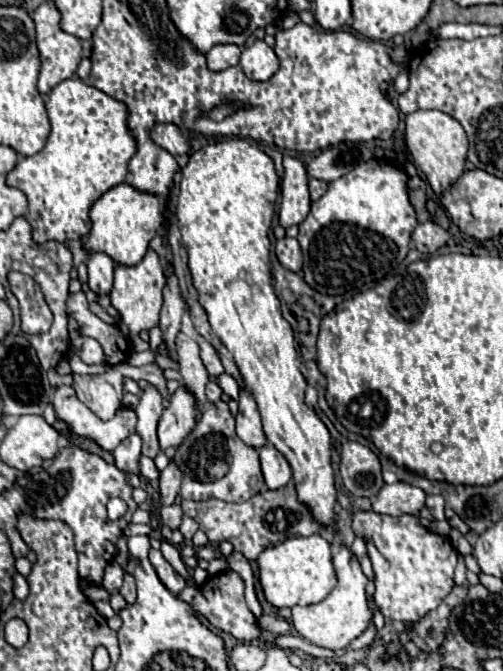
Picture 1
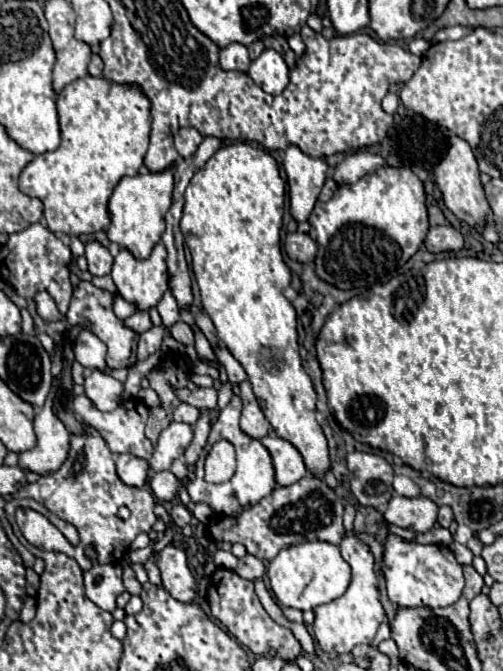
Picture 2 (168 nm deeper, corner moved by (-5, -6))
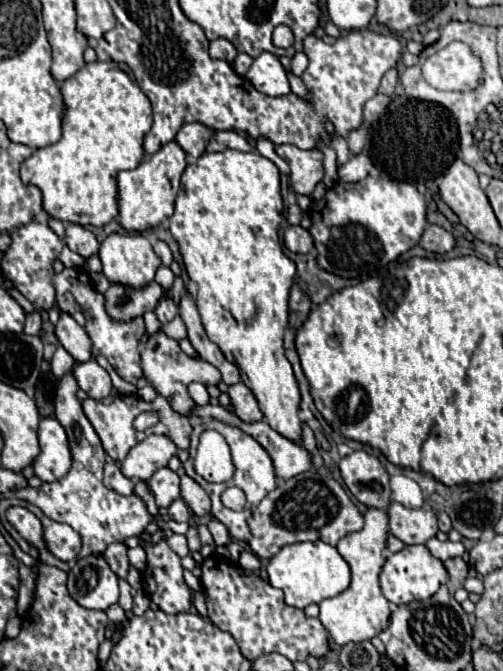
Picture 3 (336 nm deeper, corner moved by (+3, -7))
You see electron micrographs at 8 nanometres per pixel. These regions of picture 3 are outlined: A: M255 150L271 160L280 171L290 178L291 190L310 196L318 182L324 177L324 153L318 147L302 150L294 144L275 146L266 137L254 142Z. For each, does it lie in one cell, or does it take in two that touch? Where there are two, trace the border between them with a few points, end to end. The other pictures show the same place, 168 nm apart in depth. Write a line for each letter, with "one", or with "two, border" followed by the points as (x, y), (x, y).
A: two, border (275, 146), (274, 151), (290, 169), (289, 177)

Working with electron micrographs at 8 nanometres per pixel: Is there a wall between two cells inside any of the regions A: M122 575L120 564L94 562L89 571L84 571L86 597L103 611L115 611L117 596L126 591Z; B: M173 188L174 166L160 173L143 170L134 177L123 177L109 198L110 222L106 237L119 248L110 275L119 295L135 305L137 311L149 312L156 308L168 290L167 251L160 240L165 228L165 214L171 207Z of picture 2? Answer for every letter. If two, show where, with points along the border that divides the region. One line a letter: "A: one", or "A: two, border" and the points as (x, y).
A: one
B: two, border (160, 242), (151, 250), (146, 258), (142, 259), (136, 258), (125, 248), (119, 249)

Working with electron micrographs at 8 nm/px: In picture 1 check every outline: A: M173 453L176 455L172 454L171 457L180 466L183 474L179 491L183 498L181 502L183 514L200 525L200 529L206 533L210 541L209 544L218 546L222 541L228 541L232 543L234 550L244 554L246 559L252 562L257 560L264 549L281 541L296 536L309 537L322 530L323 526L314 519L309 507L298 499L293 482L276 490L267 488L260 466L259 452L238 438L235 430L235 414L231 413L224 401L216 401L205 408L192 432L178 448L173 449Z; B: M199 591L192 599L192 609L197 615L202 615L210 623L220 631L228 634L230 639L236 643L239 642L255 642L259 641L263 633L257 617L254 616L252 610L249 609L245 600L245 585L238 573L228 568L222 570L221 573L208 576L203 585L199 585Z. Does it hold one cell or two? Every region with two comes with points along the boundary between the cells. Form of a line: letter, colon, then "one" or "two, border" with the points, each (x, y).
A: two, border (267, 489), (262, 489), (241, 502), (228, 502), (218, 498), (183, 500)
B: one

